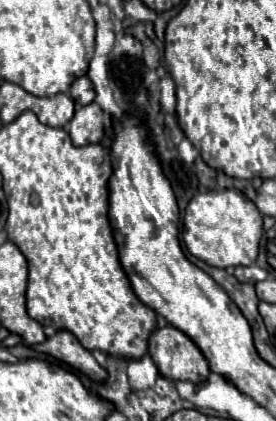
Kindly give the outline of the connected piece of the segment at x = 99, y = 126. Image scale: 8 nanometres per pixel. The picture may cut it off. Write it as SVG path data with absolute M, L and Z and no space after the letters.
M97 103L83 105L75 111L75 115L69 123L69 135L75 145L101 143L101 139L105 135L103 123L105 123L105 115Z

